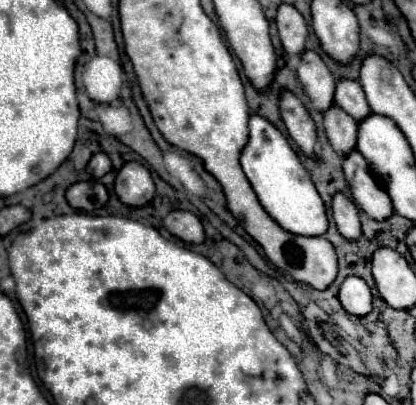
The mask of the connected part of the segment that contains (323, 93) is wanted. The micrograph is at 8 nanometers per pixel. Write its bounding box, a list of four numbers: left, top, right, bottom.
[297,49,335,111]

